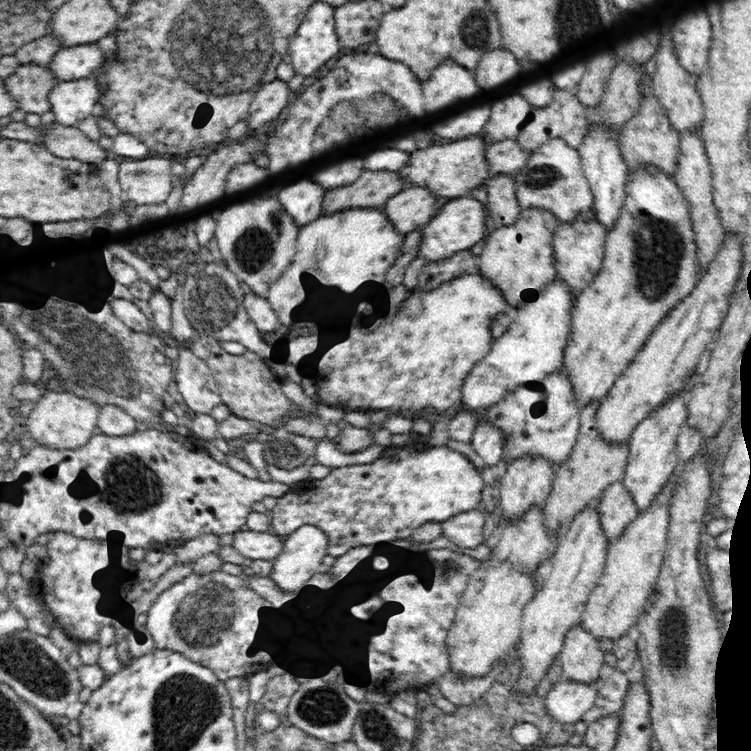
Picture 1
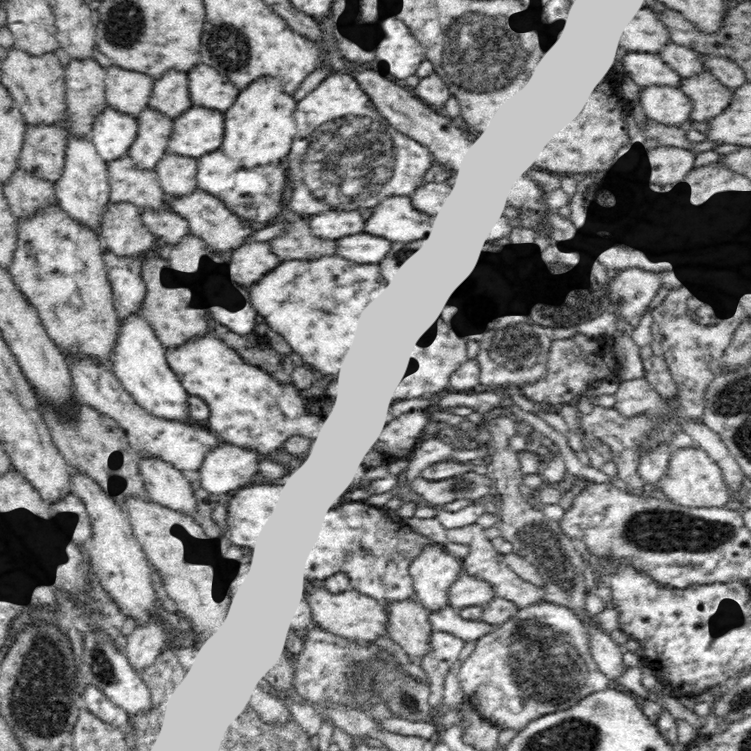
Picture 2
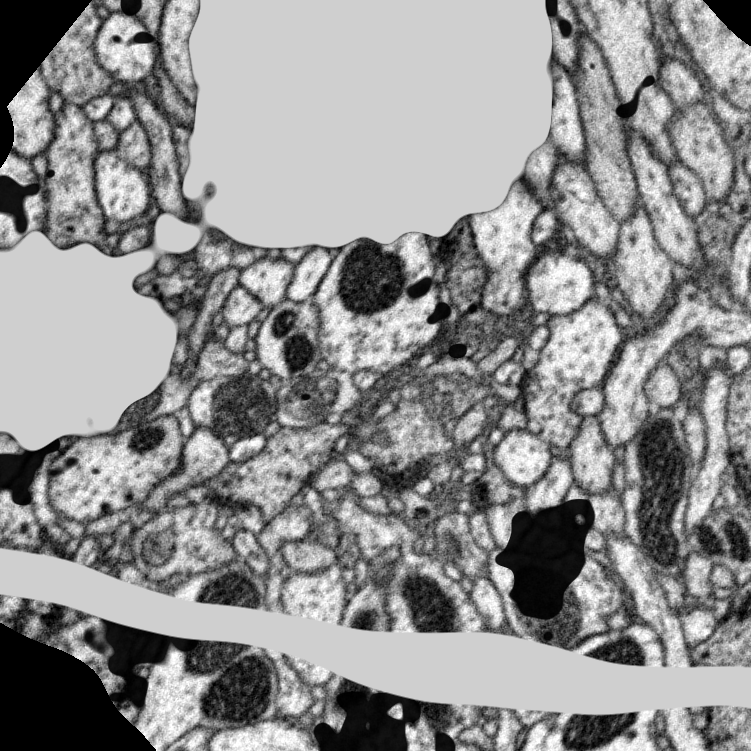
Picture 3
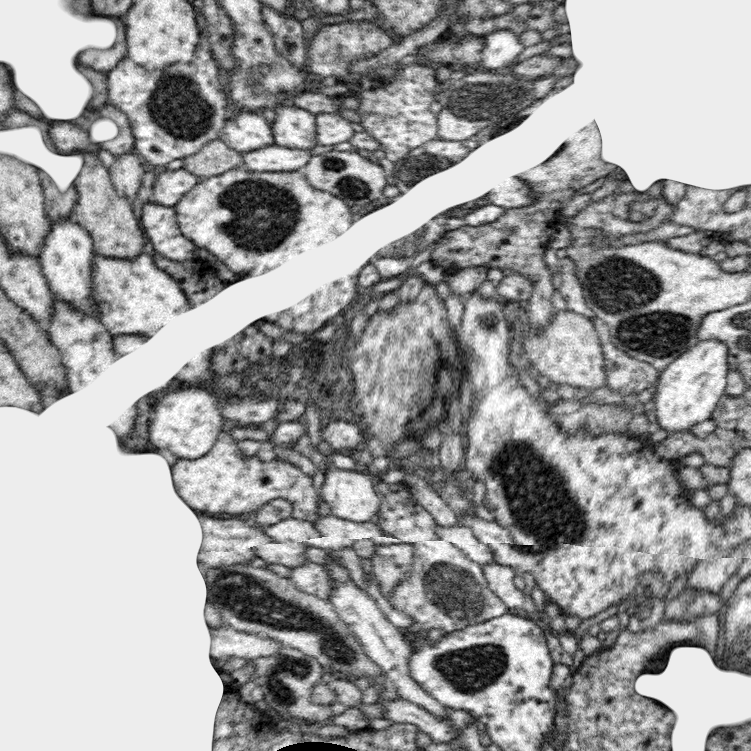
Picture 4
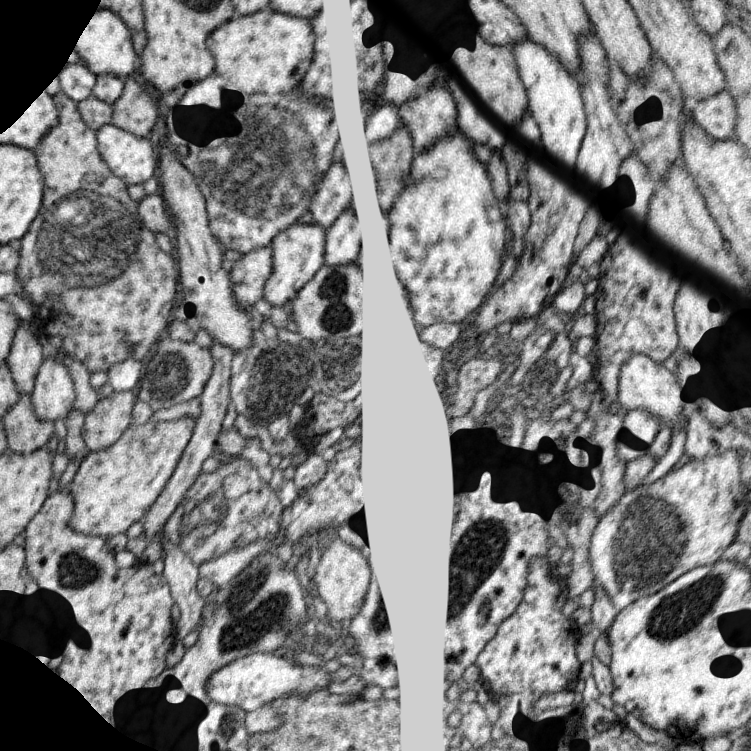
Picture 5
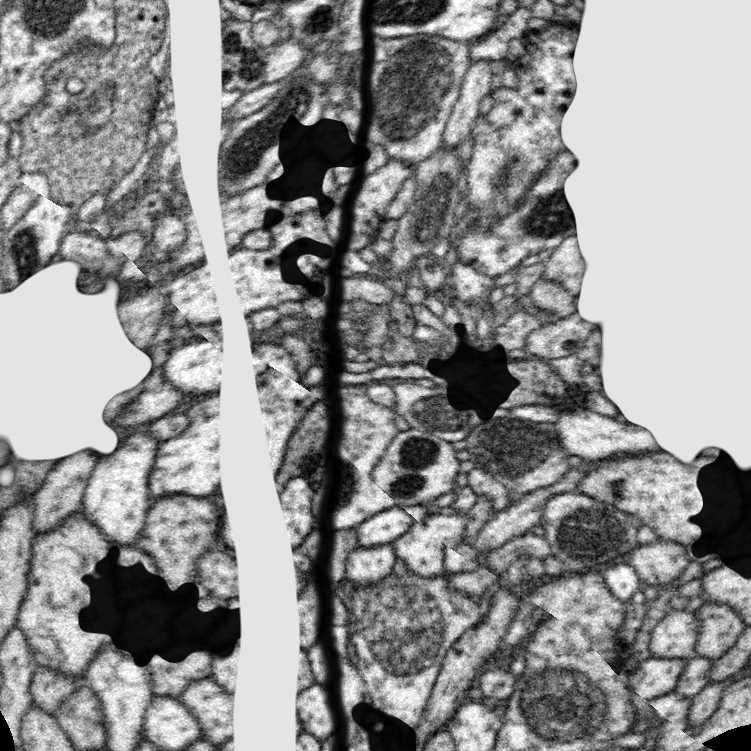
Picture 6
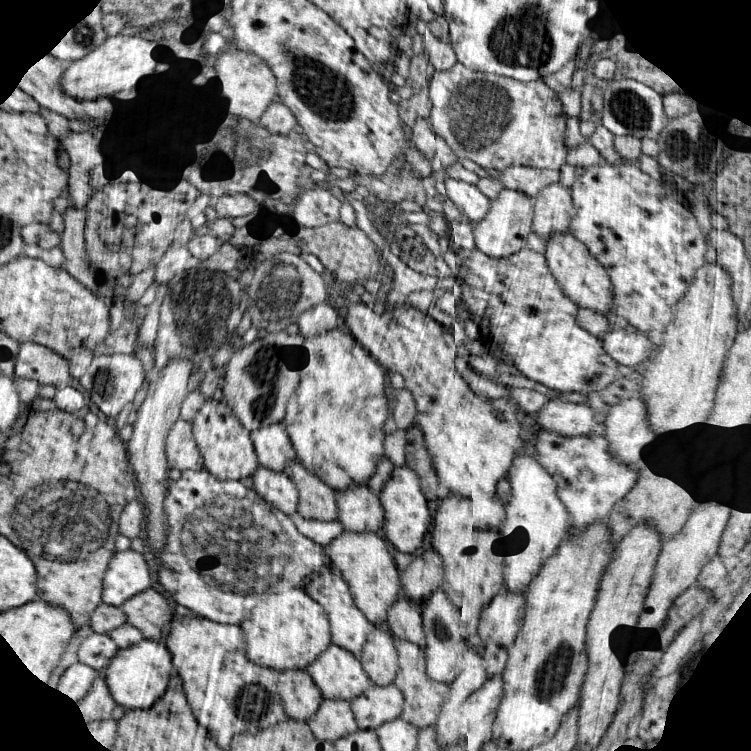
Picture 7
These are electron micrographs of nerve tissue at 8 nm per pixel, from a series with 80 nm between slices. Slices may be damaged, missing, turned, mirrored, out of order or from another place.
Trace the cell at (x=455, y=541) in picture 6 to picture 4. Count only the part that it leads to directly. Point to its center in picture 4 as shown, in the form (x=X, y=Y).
(x=331, y=129)

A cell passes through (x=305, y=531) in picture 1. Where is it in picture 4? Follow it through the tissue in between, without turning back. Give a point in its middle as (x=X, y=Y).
(x=350, y=496)

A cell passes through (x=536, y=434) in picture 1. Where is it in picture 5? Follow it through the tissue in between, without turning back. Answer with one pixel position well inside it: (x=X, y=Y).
(x=604, y=150)

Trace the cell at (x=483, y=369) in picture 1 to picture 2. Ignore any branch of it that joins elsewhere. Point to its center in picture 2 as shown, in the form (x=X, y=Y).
(x=136, y=358)

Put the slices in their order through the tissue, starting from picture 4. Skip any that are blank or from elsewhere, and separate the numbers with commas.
4, 3, 6, 2, 5, 7, 1

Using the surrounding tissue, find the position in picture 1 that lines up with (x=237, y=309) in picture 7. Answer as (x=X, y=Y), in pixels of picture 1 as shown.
(x=190, y=253)

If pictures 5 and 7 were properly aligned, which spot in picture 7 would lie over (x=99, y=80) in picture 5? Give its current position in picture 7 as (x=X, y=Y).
(x=119, y=648)

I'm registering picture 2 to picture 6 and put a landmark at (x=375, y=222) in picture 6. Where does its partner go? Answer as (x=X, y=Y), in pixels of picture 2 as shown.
(x=493, y=550)

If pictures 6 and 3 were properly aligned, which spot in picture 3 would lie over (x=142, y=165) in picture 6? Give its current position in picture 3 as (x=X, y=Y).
(x=723, y=427)

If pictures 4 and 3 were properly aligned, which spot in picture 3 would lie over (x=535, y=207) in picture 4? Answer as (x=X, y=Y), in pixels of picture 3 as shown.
(x=210, y=475)

